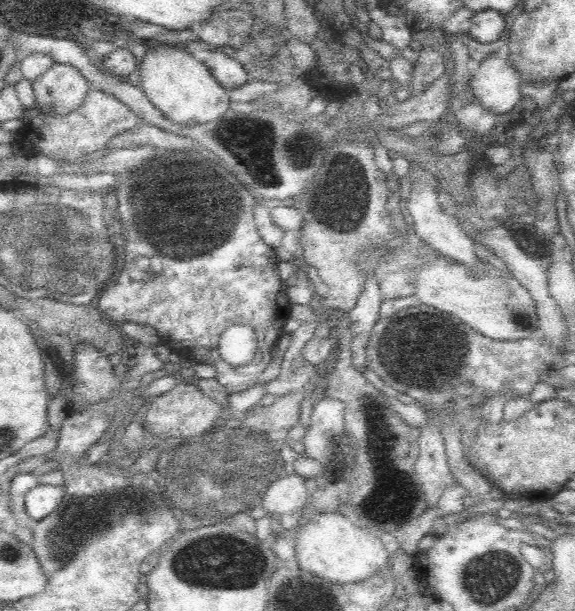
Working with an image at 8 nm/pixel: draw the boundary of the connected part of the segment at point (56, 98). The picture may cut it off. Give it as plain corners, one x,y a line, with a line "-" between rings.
54,63
32,83
35,107
46,116
66,116
78,110
89,93
88,81
72,65

